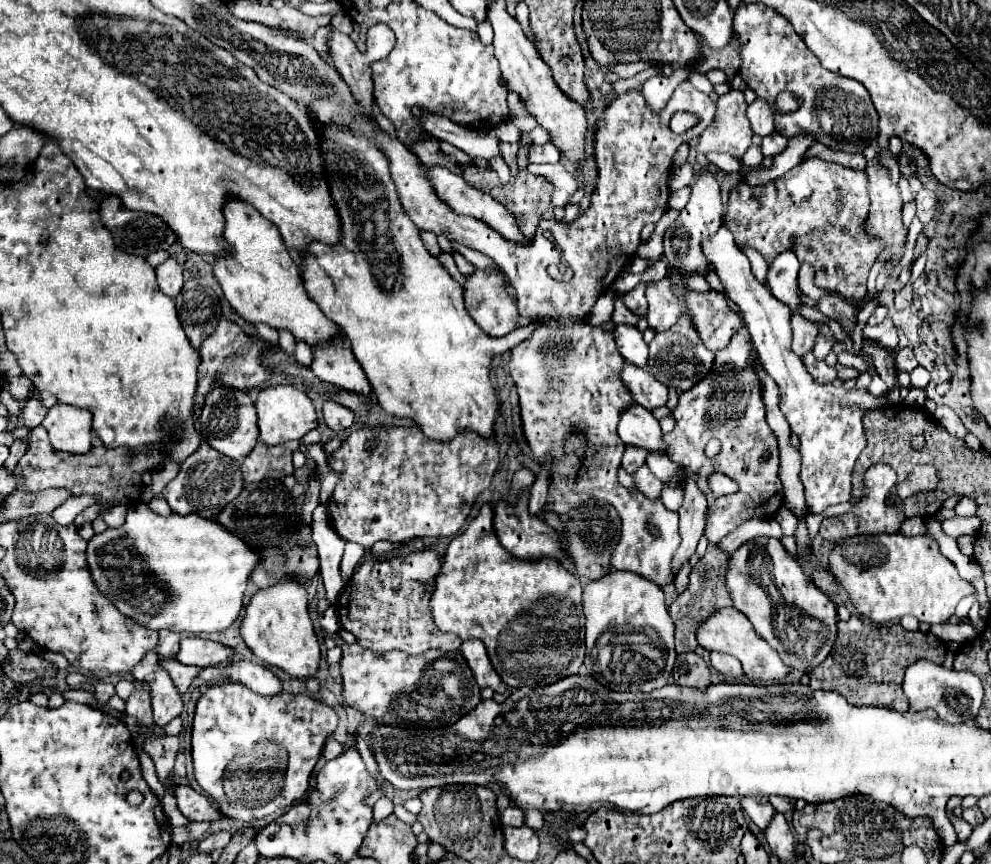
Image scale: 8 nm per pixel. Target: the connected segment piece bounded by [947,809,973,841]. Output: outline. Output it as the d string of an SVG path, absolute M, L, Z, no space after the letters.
M947 809L947 815L949 815L949 821L953 823L953 829L955 829L955 833L957 833L957 839L959 841L965 841L969 835L971 835L971 831L973 831L973 827L963 819L963 817L957 817L953 811L949 811Z

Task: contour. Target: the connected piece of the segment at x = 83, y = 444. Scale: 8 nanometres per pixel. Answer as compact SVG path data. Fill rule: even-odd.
M57 403L43 419L49 441L55 451L87 453L91 449L91 411Z

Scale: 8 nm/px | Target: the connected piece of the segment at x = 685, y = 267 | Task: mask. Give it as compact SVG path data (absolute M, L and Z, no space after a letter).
M707 169L691 185L689 203L685 205L685 209L681 211L681 215L677 217L677 221L663 235L663 251L665 251L671 267L677 273L705 275L705 271L711 269L709 261L705 259L705 255L701 251L701 241L705 237L717 233L717 229L721 227L721 217L723 217L723 199L721 199L719 181L717 181L717 175Z

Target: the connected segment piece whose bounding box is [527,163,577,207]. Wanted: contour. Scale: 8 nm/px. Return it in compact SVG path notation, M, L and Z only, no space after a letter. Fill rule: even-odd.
M527 165L527 171L533 175L541 175L553 183L553 205L565 207L569 197L577 191L575 177L561 165Z

